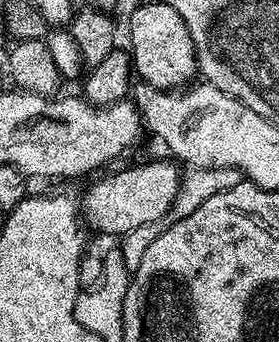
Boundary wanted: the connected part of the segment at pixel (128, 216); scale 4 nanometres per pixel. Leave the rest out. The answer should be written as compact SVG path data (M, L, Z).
M155 159L152 163L139 163L136 167L127 167L116 175L107 175L104 179L97 180L84 193L83 199L81 195L82 222L103 235L122 237L129 233L129 229L166 220L177 197L181 178L180 168L174 162L171 163Z

